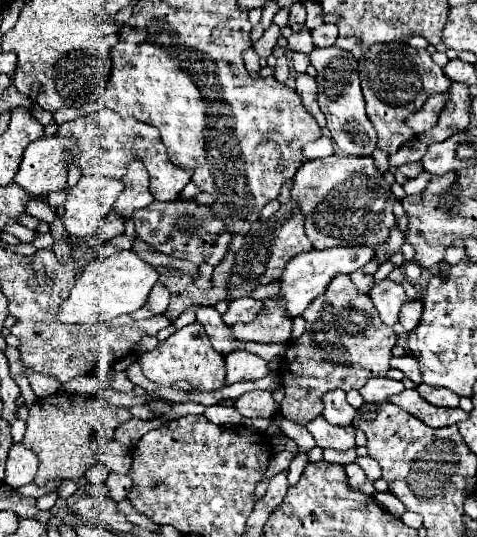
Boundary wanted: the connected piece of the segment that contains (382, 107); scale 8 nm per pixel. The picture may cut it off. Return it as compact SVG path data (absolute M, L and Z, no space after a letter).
M399 41L371 45L359 59L359 77L367 117L379 135L377 147L391 155L415 137L415 133L411 133L411 129L405 125L407 115L419 111L427 97L445 93L451 87L451 81L443 77L441 67L431 59L427 49L411 49L407 45L403 47Z

